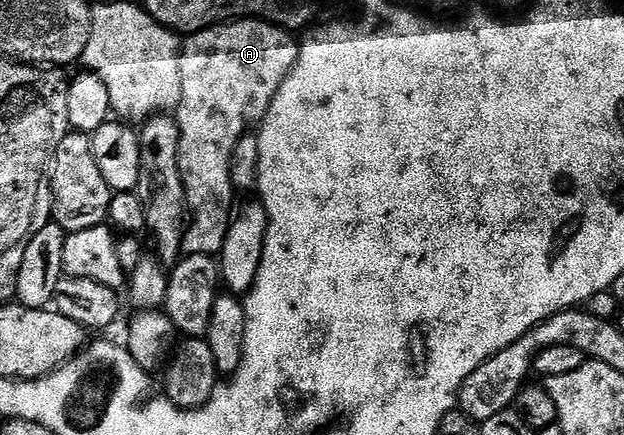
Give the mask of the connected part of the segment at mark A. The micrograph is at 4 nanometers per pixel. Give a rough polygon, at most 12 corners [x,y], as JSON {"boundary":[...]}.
{"boundary":[[243,18],[180,43],[185,254],[220,255],[233,149],[301,48]]}

